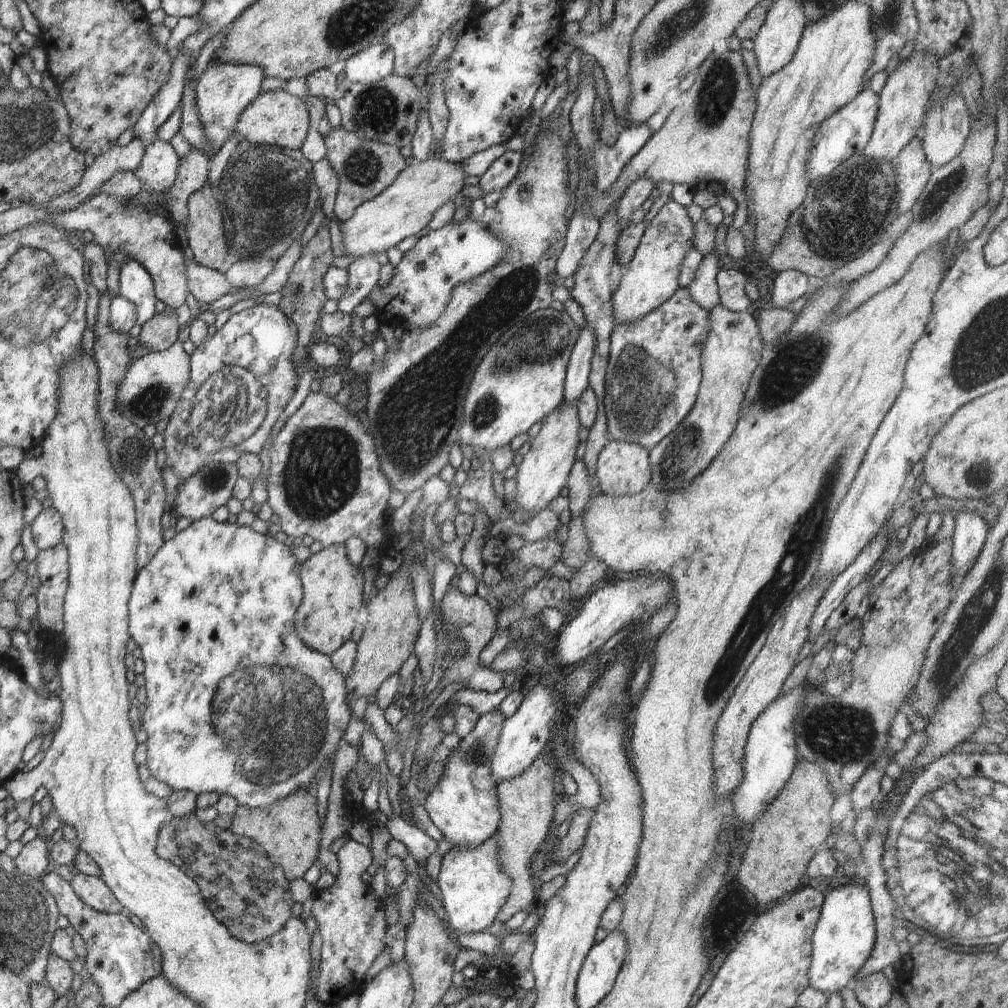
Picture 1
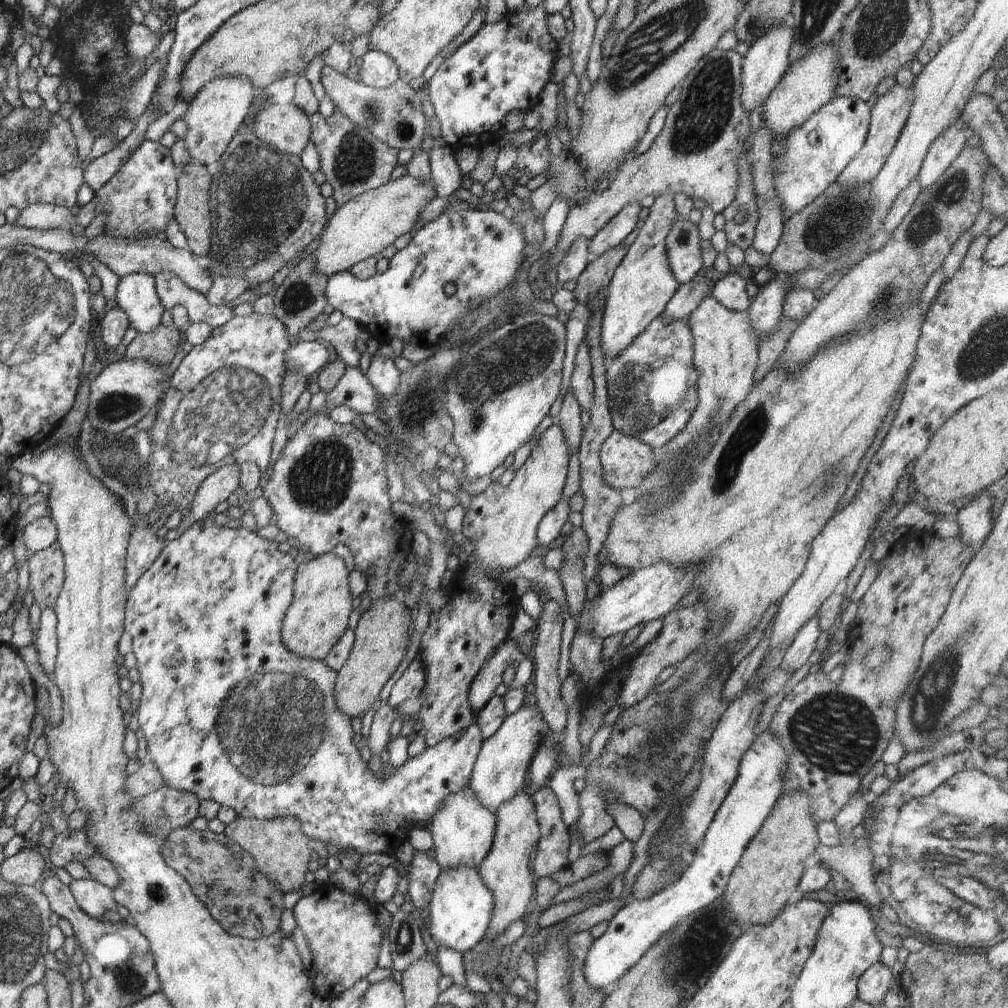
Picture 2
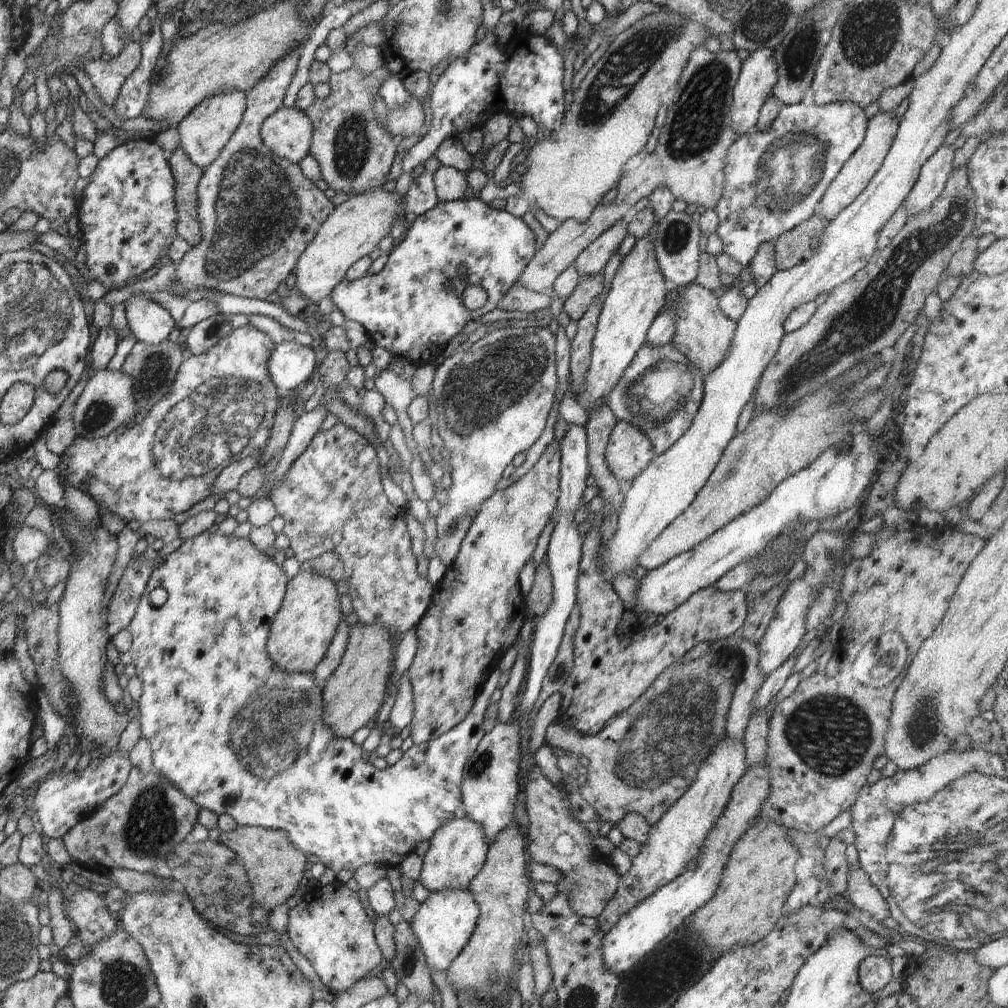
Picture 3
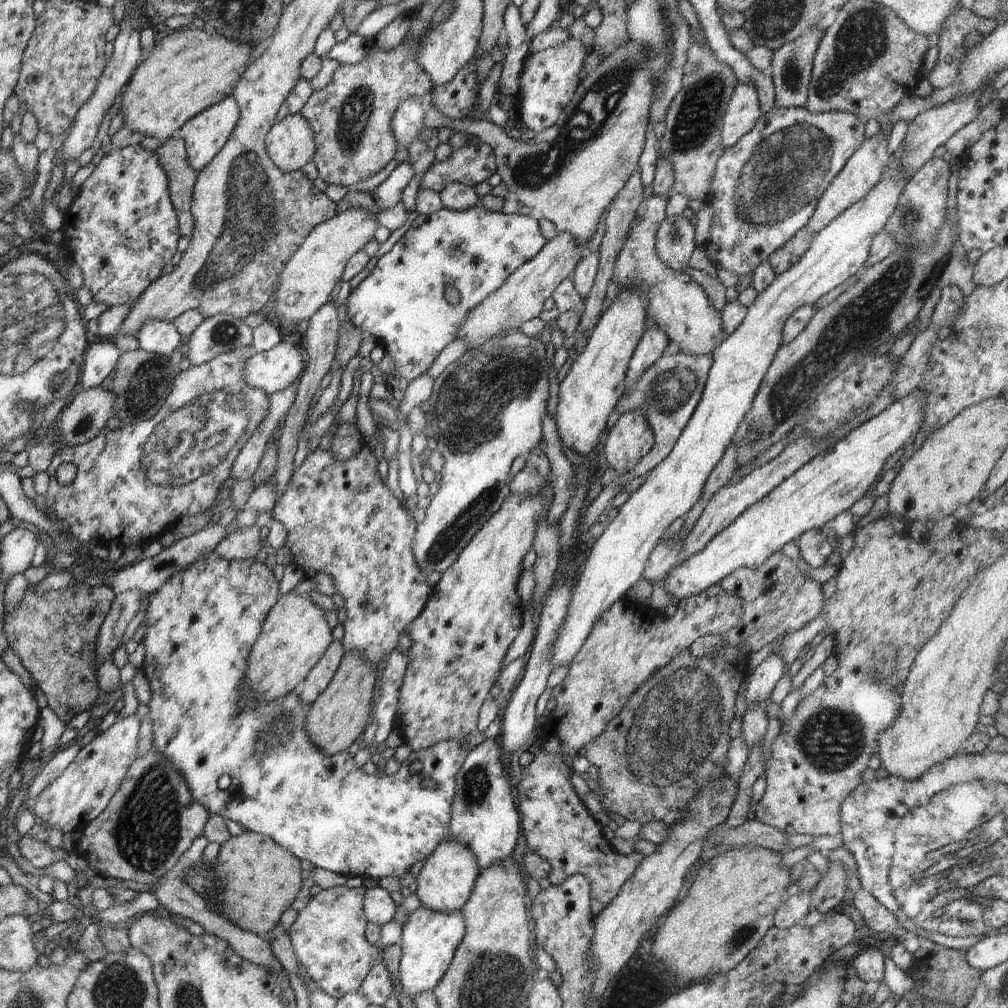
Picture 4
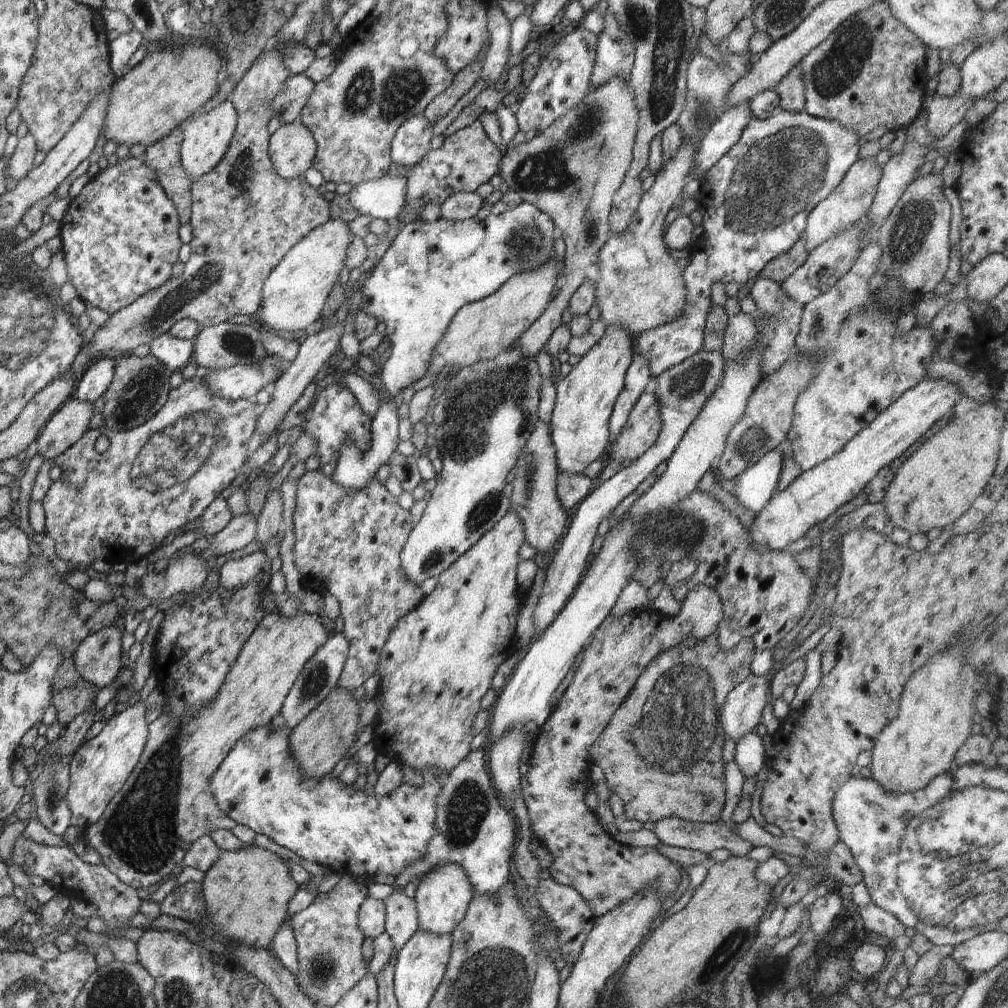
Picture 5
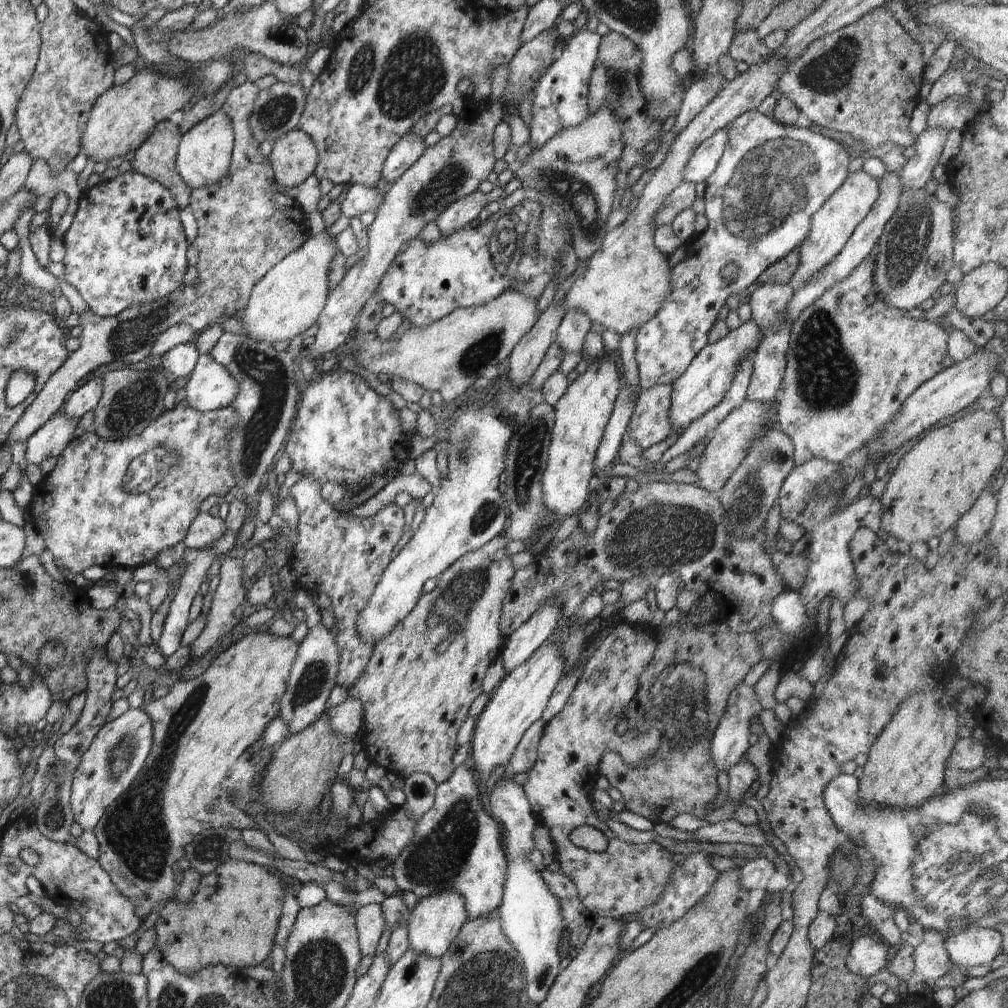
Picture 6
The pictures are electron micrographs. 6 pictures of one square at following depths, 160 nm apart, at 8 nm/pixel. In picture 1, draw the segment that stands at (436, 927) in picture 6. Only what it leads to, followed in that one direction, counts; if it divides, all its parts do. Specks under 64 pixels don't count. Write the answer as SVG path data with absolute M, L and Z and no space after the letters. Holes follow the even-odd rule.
M497 708L476 722L470 734L453 748L454 752L449 757L445 757L444 773L440 781L430 788L430 794L424 802L430 820L452 846L470 850L478 848L498 830L500 812L497 786L490 772L490 762L496 752L504 720Z

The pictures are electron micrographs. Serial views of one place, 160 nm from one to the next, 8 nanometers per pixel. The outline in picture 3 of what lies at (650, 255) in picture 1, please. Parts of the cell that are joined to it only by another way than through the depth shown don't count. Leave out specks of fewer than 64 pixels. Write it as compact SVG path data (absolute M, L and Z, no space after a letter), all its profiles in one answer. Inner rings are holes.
M666 187L656 189L649 196L649 207L654 211L656 221L654 221L651 229L636 241L630 252L628 252L628 255L622 260L614 279L612 280L612 284L610 284L611 289L601 308L597 329L591 344L591 361L589 371L586 375L586 382L584 383L583 390L580 393L576 393L576 399L584 410L587 410L588 416L589 412L594 407L603 405L604 403L607 404L609 392L616 386L622 373L626 370L626 367L632 362L634 355L638 352L638 349L646 342L650 325L654 322L656 316L669 305L669 295L671 294L672 286L669 285L660 270L655 255L654 245L659 222L666 214L672 211L672 203L674 200L675 196Z

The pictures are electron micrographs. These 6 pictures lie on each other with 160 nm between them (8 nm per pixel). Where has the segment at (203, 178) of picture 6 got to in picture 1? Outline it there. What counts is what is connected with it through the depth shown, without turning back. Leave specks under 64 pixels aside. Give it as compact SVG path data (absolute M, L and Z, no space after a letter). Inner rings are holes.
M210 60L208 68L197 80L195 94L198 118L202 122L206 142L210 142L212 146L212 155L218 154L232 137L242 112L261 94L261 83L264 78L264 70L260 66L222 64L218 60Z

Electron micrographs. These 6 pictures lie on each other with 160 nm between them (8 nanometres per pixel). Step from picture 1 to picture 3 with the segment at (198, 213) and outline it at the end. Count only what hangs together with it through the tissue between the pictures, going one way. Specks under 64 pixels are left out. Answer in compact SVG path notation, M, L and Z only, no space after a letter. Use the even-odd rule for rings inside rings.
M180 146L168 155L168 159L176 181L177 234L195 247L201 241L197 186L204 170L196 166Z

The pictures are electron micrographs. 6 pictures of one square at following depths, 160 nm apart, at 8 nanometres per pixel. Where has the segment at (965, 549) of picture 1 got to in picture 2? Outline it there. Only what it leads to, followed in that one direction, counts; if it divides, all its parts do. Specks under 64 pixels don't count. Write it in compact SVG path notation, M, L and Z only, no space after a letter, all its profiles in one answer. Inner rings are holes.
M982 492L953 517L961 528L961 541L969 547L978 549L991 531L991 496Z

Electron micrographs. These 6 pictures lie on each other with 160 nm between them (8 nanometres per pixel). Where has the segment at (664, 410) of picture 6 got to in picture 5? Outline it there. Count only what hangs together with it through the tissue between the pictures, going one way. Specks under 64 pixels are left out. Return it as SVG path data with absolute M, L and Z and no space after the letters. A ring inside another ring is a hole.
M642 393L618 436L610 440L605 459L635 461L656 442L662 425L655 394Z

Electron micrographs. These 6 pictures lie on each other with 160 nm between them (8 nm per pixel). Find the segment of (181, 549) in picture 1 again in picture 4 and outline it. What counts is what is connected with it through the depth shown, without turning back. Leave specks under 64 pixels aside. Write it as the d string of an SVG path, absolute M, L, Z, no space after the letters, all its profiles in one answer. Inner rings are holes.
M213 551L190 563L185 569L178 571L173 577L165 580L157 591L148 596L150 601L148 602L144 619L147 622L147 628L142 639L145 650L142 670L147 676L151 688L150 702L147 707L149 708L148 717L150 717L152 723L153 748L167 761L171 761L174 768L183 776L191 795L204 808L207 808L210 814L239 822L246 831L260 833L266 838L274 839L274 842L290 851L290 854L293 854L301 861L308 860L315 867L347 877L360 876L381 879L384 876L397 876L400 879L411 870L415 862L418 862L418 860L426 861L426 858L432 854L438 843L450 836L451 806L455 795L455 778L471 750L465 747L458 739L444 739L442 742L437 742L424 750L411 752L410 762L418 760L418 762L422 763L422 770L416 775L410 774L408 771L409 762L406 761L401 762L396 774L382 774L381 776L376 773L368 775L355 763L348 750L332 756L325 755L322 751L319 751L319 748L311 741L305 729L310 706L306 703L303 704L303 700L300 697L291 694L270 702L261 703L254 697L247 696L247 688L245 687L247 660L253 644L260 636L262 625L268 613L281 596L278 585L279 581L276 580L273 571L268 569L265 563L257 561L255 558L228 560L218 556ZM424 778L434 780L437 788L424 787L422 785Z

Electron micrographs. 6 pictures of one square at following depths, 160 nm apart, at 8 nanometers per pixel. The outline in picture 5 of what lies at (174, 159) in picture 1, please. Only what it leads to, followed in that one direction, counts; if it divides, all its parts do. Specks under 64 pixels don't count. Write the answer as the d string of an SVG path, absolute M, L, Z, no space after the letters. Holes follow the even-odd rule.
M129 156L121 161L119 160L118 163L113 166L108 165L105 169L100 169L98 174L86 183L82 192L80 192L77 197L70 199L69 207L60 223L61 231L59 236L63 246L62 250L65 254L64 258L66 261L67 273L70 282L76 287L77 296L86 302L86 304L98 307L108 314L115 313L121 308L127 307L149 290L154 290L155 288L162 286L162 283L166 282L171 277L172 268L174 268L174 263L178 260L178 253L183 244L178 236L181 222L179 221L178 211L176 210L174 203L166 196L164 190L162 190L154 170L152 170L143 159L133 156Z

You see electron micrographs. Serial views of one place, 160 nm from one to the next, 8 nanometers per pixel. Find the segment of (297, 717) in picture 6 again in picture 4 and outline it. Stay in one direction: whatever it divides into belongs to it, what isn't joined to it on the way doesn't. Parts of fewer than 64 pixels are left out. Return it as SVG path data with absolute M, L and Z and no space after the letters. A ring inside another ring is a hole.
M334 640L330 643L324 656L320 658L316 666L308 673L306 680L295 693L296 697L300 697L303 700L303 704L306 703L310 706L320 696L320 693L326 690L345 652L346 650L340 641Z

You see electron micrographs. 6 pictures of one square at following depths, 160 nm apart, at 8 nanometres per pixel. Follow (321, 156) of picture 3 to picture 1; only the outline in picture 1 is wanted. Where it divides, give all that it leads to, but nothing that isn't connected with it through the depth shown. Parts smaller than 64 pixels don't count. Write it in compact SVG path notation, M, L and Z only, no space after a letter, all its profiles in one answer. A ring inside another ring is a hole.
M342 125L332 128L323 140L327 148L325 158L330 162L338 178L334 214L340 221L348 220L362 202L378 196L407 166L405 158L396 146L358 138L356 134L348 132Z

